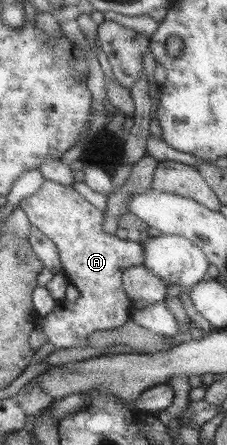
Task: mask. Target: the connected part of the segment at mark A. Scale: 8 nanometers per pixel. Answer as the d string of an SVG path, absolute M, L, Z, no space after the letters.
M45 180L43 187L31 196L24 198L20 204L29 217L31 224L36 226L49 240L52 240L58 248L61 264L66 278L76 286L80 292L79 298L73 302L61 302L45 316L43 330L47 335L48 342L56 348L71 348L85 346L88 338L97 331L116 329L123 326L133 314L134 303L127 296L123 288L122 276L126 270L134 266L144 264L145 253L141 242L134 242L129 239L121 239L116 235L109 234L104 229L104 217L102 212L94 205L91 205L83 195L76 192L73 186L58 184Z

